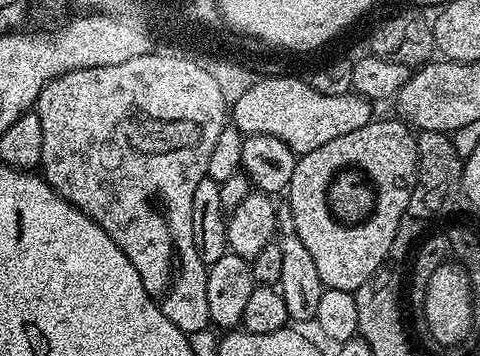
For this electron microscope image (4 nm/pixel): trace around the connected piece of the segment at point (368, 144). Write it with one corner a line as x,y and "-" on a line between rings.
371,119
364,127
346,135
340,135
336,139
324,143
322,147
316,147
316,151
301,154
296,163
296,171
290,180
288,208
294,216
294,233
300,235
300,243
304,243
304,247
308,247
308,255
312,255
313,261
316,262
316,271
320,271
320,279
327,289
339,289
340,291
353,293
355,289
365,283
370,275
387,264
388,258
391,256
392,235
395,232
394,220
400,221
402,217
407,216
410,208
410,189
414,186
414,176
418,170
418,152
416,151
418,138
415,130
401,119
393,119
394,121
378,120

